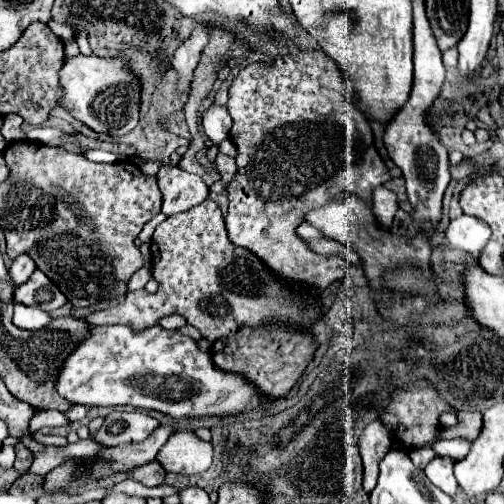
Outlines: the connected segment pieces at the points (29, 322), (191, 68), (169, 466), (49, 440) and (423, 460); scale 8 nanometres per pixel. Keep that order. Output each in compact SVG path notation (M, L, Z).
M15 302L13 322L19 328L25 328L25 330L41 330L43 326L47 326L49 320L51 320L51 316L47 312L37 310L37 308L25 308L19 302Z
M197 26L191 38L175 52L171 66L177 72L177 88L179 92L189 92L191 82L195 78L195 68L199 62L199 54L203 46L209 42L209 30L205 26Z
M175 432L169 436L165 446L159 450L157 460L165 472L193 476L201 474L211 466L213 446L199 440L193 432Z
M34 433L35 440L44 445L65 446L68 444L66 437L56 435L43 435L41 433Z
M415 448L415 450L409 452L409 457L413 463L417 463L417 468L424 470L427 464L437 455L431 448Z

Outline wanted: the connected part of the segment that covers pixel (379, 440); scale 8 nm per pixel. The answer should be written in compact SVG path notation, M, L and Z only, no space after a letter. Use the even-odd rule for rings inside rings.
M373 420L367 426L367 430L363 430L357 446L359 446L359 454L363 458L363 488L367 492L371 492L373 486L377 484L379 460L391 448L389 430L385 428L385 424L381 420Z

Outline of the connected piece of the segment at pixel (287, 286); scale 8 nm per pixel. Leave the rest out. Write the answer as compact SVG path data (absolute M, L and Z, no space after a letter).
M205 200L197 206L193 206L187 212L179 212L169 216L165 222L161 222L155 228L153 240L151 240L151 256L153 256L153 276L161 282L157 294L149 292L129 292L125 296L125 302L103 312L93 312L85 320L93 326L113 326L123 324L131 326L133 330L145 330L155 326L161 318L179 314L183 316L191 326L195 326L201 336L207 342L217 342L221 338L233 336L241 326L249 326L253 330L269 328L269 326L289 326L293 330L309 332L313 326L323 318L323 298L315 290L309 290L305 284L287 282L281 276L277 276L273 270L269 270L253 252L235 246L225 230L225 220L221 216L219 206L213 200Z

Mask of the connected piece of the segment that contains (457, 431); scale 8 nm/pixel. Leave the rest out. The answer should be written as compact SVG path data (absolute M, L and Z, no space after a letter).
M457 412L459 424L455 428L441 428L441 438L467 438L475 440L481 432L481 414L479 412Z

